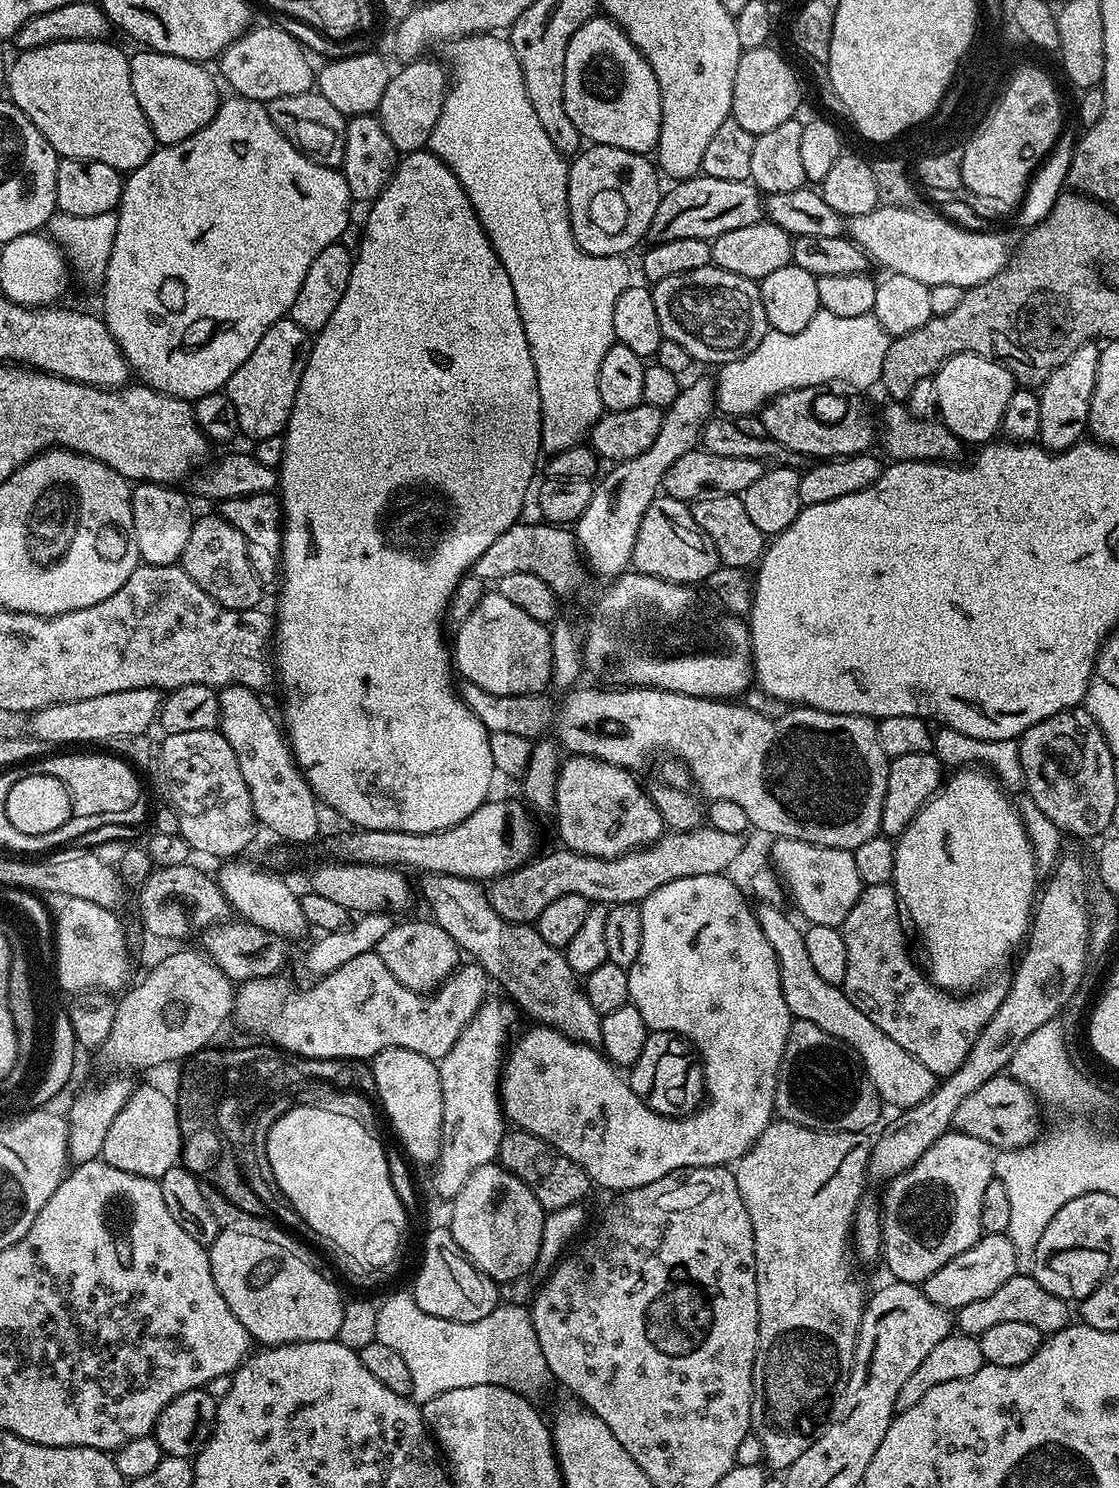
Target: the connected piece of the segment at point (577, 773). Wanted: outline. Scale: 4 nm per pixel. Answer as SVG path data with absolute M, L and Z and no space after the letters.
M569 755L561 763L558 782L556 783L556 832L565 849L578 854L586 854L594 858L618 858L636 848L644 848L659 840L666 831L662 814L647 791L635 780L633 773L627 768L619 768L616 764L608 764L604 760L596 760L593 756Z

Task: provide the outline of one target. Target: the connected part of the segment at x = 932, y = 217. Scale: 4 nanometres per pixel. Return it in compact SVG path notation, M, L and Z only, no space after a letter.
M877 206L870 214L849 216L847 235L889 273L907 274L929 288L947 282L965 290L978 286L1008 265L1010 247L992 232L971 232L944 216L929 210L894 209Z

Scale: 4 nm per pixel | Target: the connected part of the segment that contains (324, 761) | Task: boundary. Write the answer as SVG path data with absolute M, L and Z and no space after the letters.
M427 150L407 153L397 163L396 172L390 178L390 182L382 190L377 200L371 201L368 212L368 221L364 224L364 237L360 240L360 253L355 253L350 270L350 282L346 286L346 294L342 294L342 302L330 314L330 322L322 326L319 335L311 341L308 361L302 370L302 378L298 382L298 394L294 398L292 413L288 419L288 427L284 429L284 457L281 458L278 467L279 485L278 499L282 513L282 535L280 538L280 554L278 565L284 575L284 581L280 584L280 597L276 600L276 612L274 611L274 652L276 648L276 664L274 660L274 676L284 680L284 722L282 724L286 732L286 740L290 745L292 758L296 761L296 767L304 775L304 781L312 788L313 795L325 809L333 808L344 820L349 820L351 827L356 830L398 830L410 834L430 834L440 832L443 828L453 828L458 822L462 822L474 810L478 810L489 799L488 791L492 788L492 776L496 772L495 764L491 760L489 735L482 722L474 718L474 714L464 705L464 699L457 694L458 688L452 685L454 677L454 664L450 659L450 648L444 645L444 628L446 629L446 617L448 615L448 603L462 577L473 571L476 559L499 536L506 534L512 524L521 519L520 511L524 508L524 491L532 484L532 475L538 472L536 459L542 456L540 443L540 399L538 398L538 374L534 370L534 358L530 354L530 342L526 342L526 330L522 330L522 318L518 314L518 306L514 298L514 286L510 286L510 274L506 274L506 266L498 258L490 238L482 230L478 222L478 214L466 194L466 190L458 182L458 178L451 172L436 155Z

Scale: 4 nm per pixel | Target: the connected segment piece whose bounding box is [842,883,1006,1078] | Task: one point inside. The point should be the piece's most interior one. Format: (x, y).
(939, 1028)

